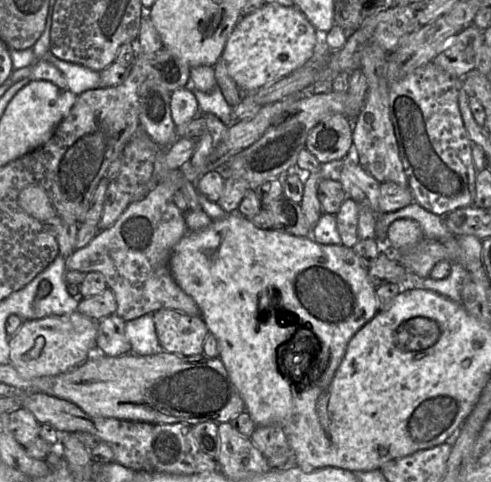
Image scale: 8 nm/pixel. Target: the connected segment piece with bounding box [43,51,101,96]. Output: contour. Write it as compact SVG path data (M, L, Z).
M48 51L43 60L51 62L55 65L64 75L68 89L75 95L101 88L100 72L82 66L80 64L67 62L55 57L51 51Z

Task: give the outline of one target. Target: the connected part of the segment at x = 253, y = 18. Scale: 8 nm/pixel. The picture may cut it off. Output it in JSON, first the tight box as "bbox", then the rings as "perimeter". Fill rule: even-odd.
{"bbox":[221,3,316,92],"perimeter":[[[265,3],[255,12],[240,18],[226,41],[221,57],[228,74],[241,91],[248,92],[274,83],[302,67],[313,57],[315,45],[316,28],[297,7]]]}

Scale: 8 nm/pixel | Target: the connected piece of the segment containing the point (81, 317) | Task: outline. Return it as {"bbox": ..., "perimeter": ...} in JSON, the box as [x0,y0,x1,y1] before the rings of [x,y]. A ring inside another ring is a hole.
{"bbox":[9,311,98,379],"perimeter":[[[79,311],[61,316],[24,320],[9,340],[10,363],[27,379],[68,372],[93,355],[96,350],[97,333],[98,321]]]}

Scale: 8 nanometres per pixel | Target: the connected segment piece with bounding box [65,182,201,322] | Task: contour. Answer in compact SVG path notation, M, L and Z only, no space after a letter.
M172 182L157 183L143 199L131 202L131 204L120 215L120 217L115 221L115 223L112 226L105 230L99 231L99 233L86 246L80 249L76 249L69 257L65 259L67 270L76 270L84 273L100 272L104 275L107 287L111 289L116 298L117 310L115 314L122 318L125 322L139 318L145 314L153 314L154 312L164 308L176 310L191 316L201 316L199 307L197 306L193 298L187 295L175 282L169 268L169 260L174 247L181 240L181 238L188 232L186 223L184 221L184 215L173 201L173 195L177 190L179 190L179 188Z

